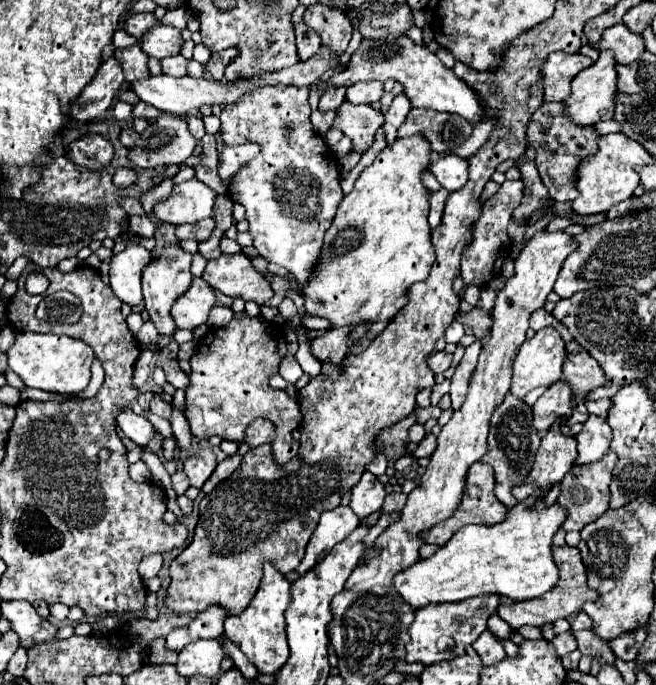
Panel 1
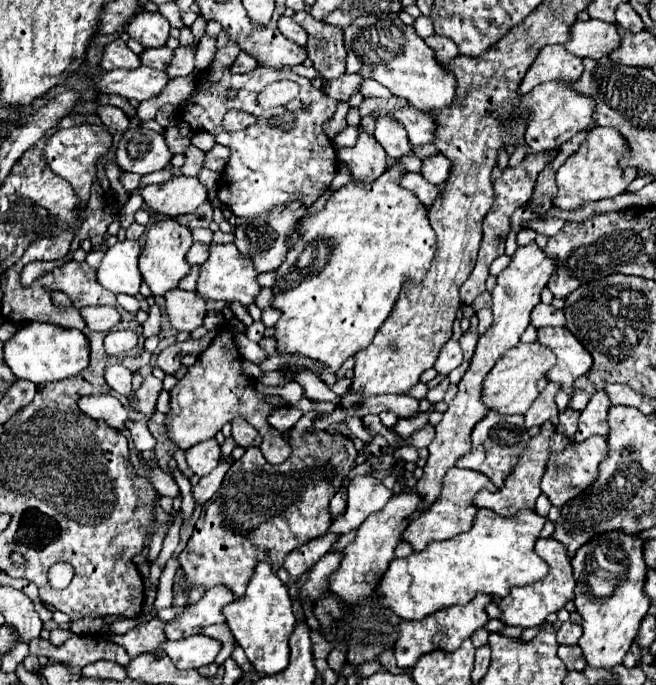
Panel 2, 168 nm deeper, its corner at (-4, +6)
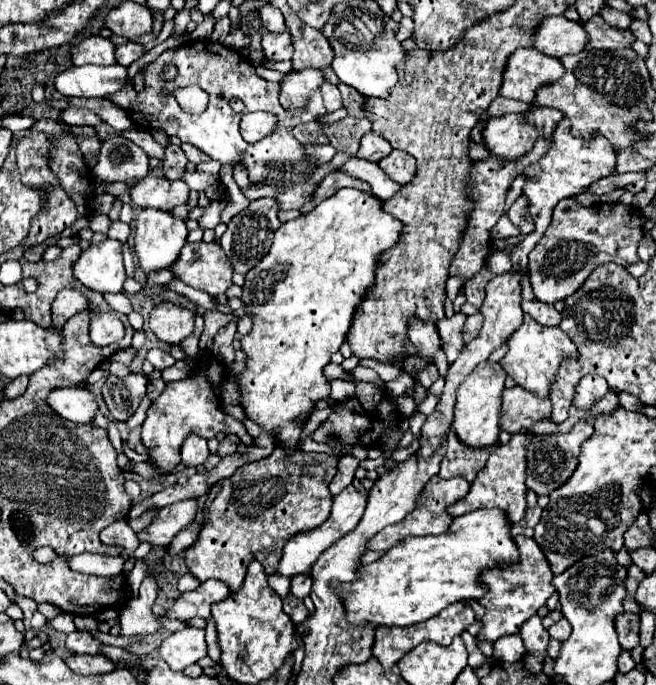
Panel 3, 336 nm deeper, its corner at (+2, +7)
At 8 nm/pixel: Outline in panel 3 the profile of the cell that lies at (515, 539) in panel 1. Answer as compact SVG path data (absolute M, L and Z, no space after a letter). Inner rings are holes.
M476 509L456 517L444 535L404 539L378 561L364 565L362 575L354 583L338 587L346 603L346 619L352 625L406 623L400 627L408 627L438 615L454 601L480 599L486 595L486 587L478 583L482 571L518 563L518 545L510 529L506 511Z

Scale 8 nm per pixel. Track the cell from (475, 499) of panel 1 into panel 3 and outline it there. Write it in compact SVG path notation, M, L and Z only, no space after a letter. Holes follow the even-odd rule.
M434 475L430 479L430 483L426 483L424 491L422 491L422 497L418 499L418 507L406 515L406 519L394 523L392 527L386 527L382 529L378 535L374 535L368 543L368 549L372 551L388 551L390 547L394 547L396 543L400 543L404 537L410 537L410 535L442 535L450 529L450 523L452 523L452 515L448 513L448 507L454 505L456 501L460 501L466 493L470 491L470 483L462 477L454 477L454 479L442 479L438 475Z

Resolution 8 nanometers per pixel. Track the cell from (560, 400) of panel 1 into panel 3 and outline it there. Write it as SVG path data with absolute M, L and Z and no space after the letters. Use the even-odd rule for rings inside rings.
M512 387L502 393L502 429L518 433L530 429L534 423L548 419L552 411L550 399L542 399L524 387Z

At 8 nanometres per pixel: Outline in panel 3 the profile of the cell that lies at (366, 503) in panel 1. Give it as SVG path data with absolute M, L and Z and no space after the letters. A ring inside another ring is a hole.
M354 485L346 487L344 491L340 491L340 493L334 497L332 513L330 513L330 517L326 519L326 523L322 523L320 527L316 527L316 529L310 531L310 533L298 533L298 535L294 535L294 537L286 543L284 555L282 555L282 559L280 559L278 573L280 573L280 575L286 575L286 577L294 577L294 575L300 575L300 573L308 573L310 567L314 565L314 561L318 559L318 555L320 555L322 551L326 551L330 545L334 545L340 537L344 537L348 531L352 531L352 529L358 525L358 521L360 521L364 509L366 509L366 499L368 499L368 497L362 495Z

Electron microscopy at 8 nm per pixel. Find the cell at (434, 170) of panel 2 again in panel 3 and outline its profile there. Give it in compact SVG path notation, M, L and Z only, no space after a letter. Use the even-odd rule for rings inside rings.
M392 151L388 157L380 159L380 167L398 183L406 185L416 175L416 159L406 151Z

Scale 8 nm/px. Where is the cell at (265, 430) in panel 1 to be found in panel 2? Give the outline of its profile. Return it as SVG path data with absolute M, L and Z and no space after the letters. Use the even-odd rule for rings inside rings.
M244 418L232 420L232 438L242 448L260 446L260 434L256 434L256 428L250 428L250 424Z

